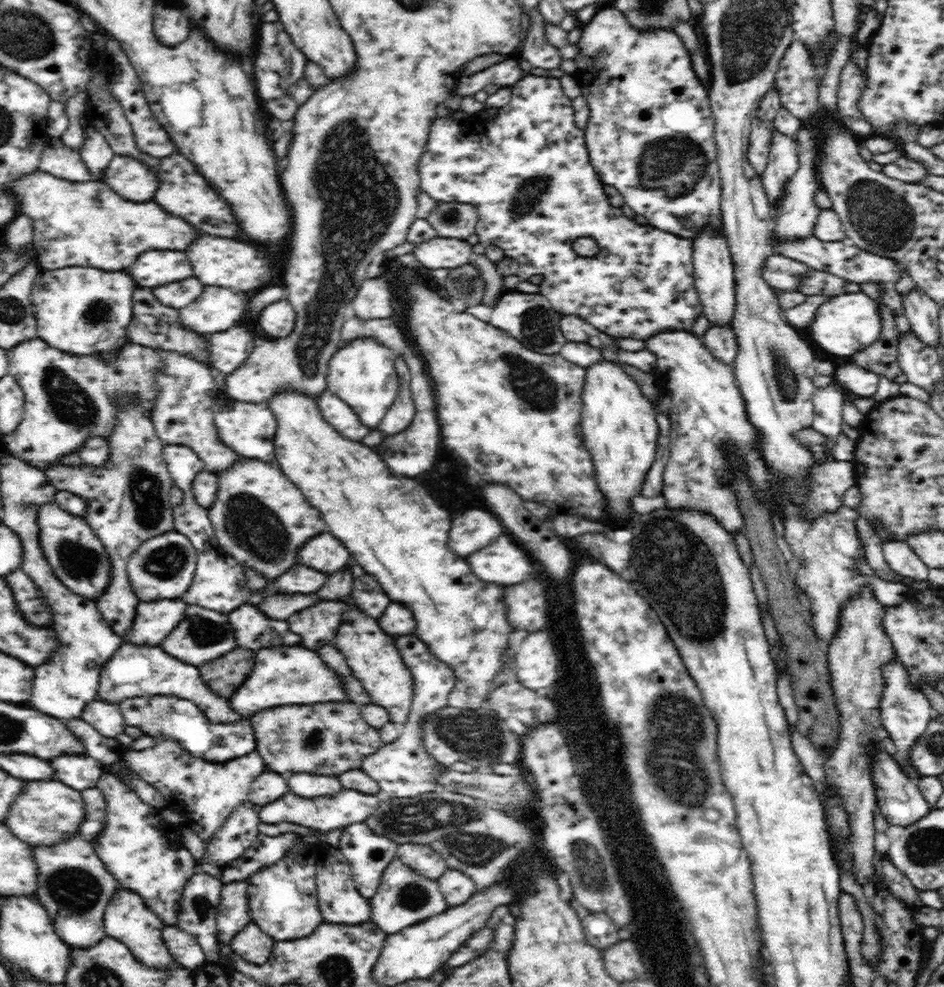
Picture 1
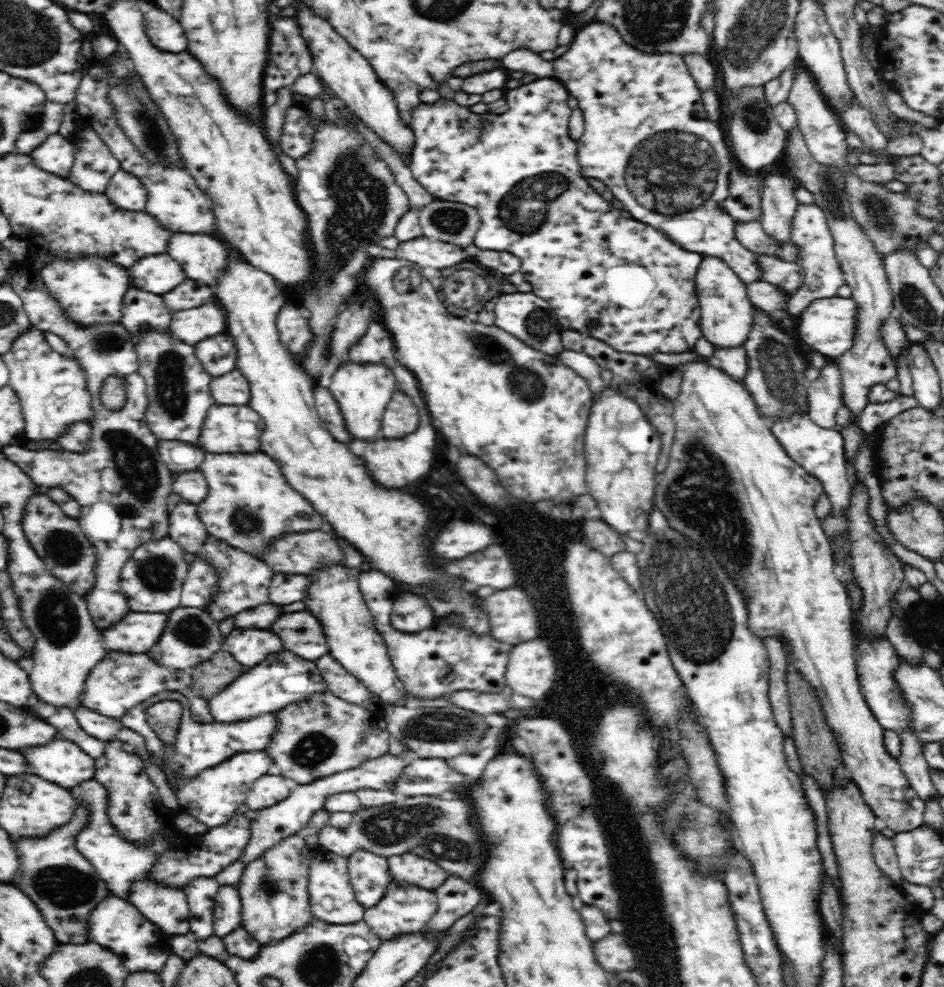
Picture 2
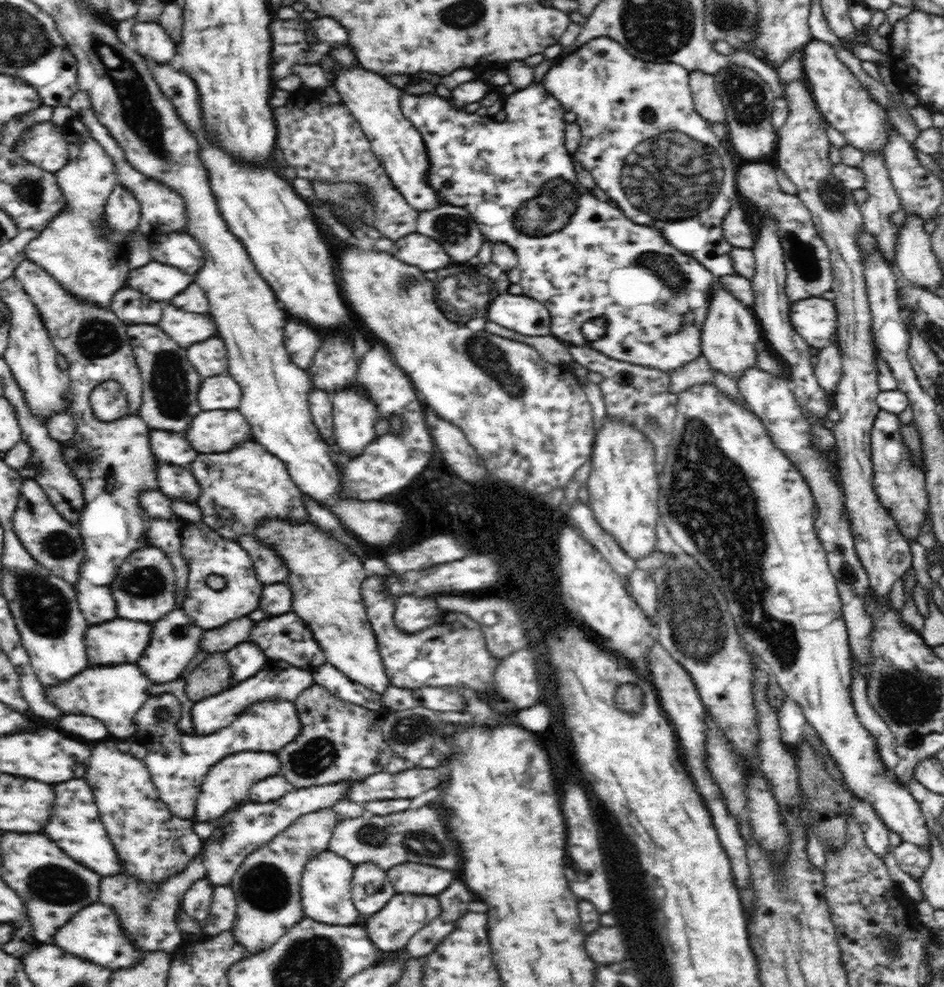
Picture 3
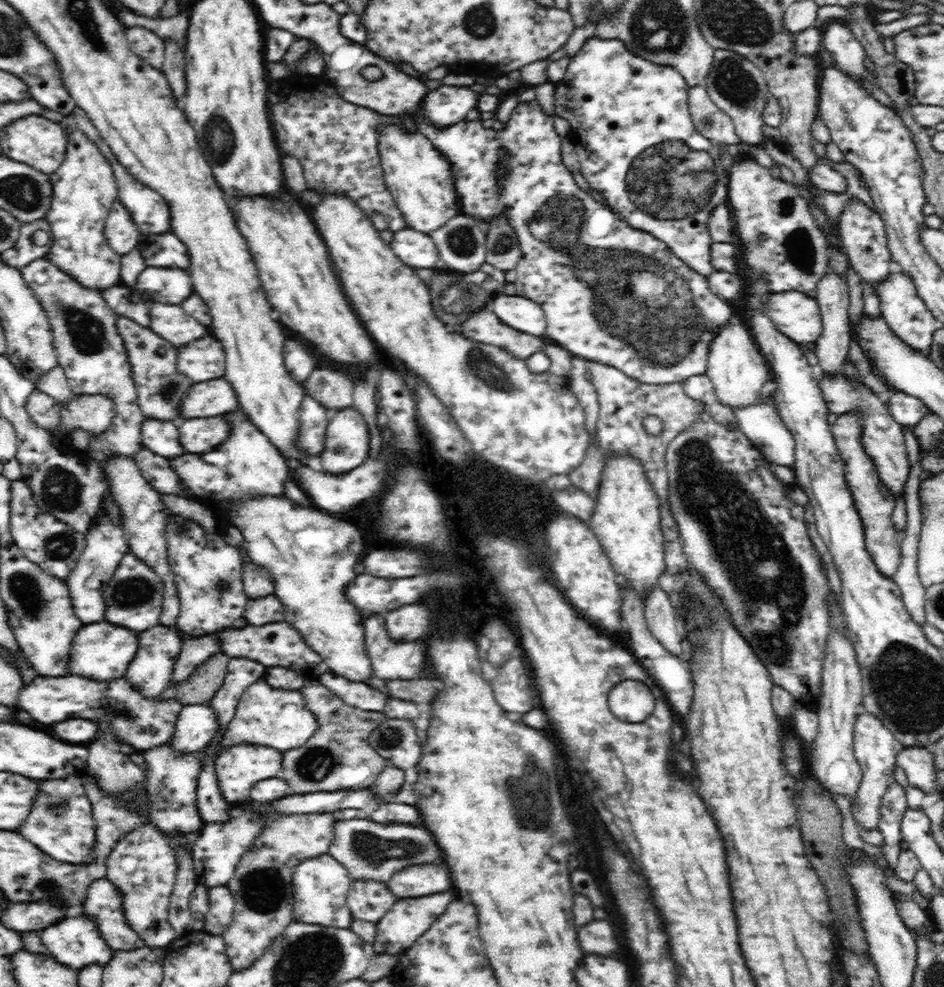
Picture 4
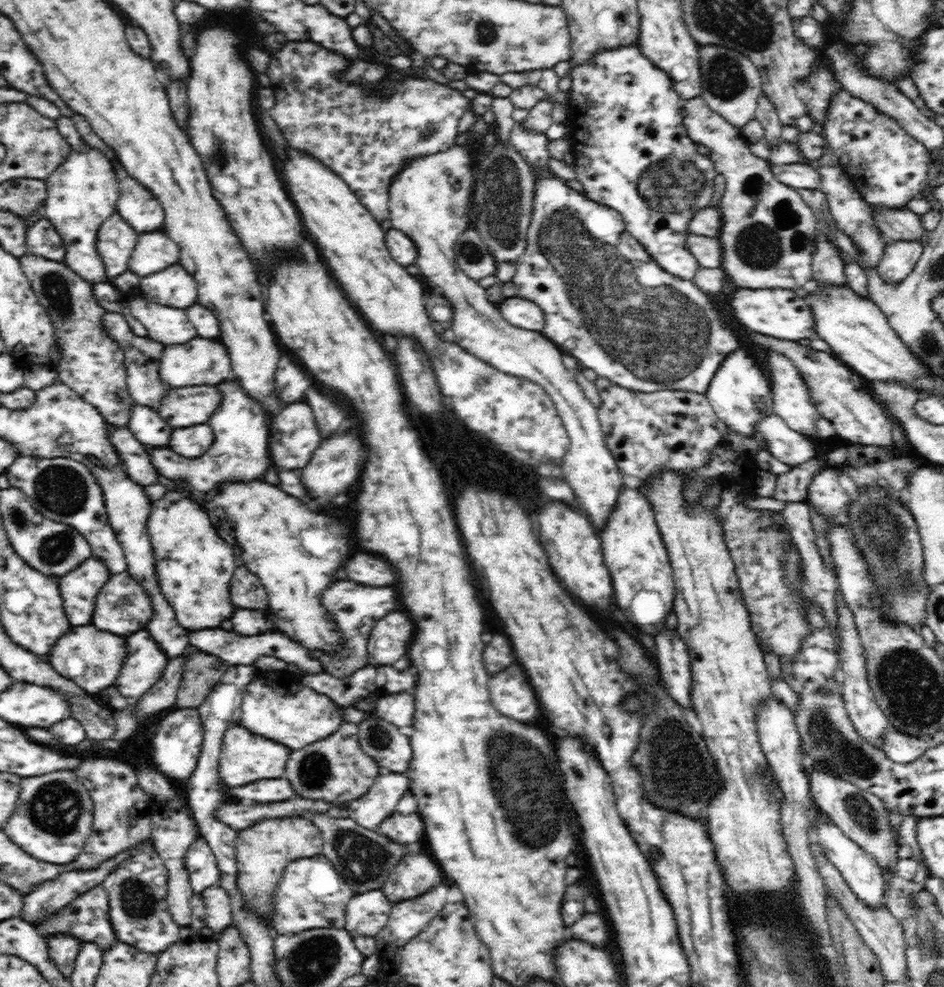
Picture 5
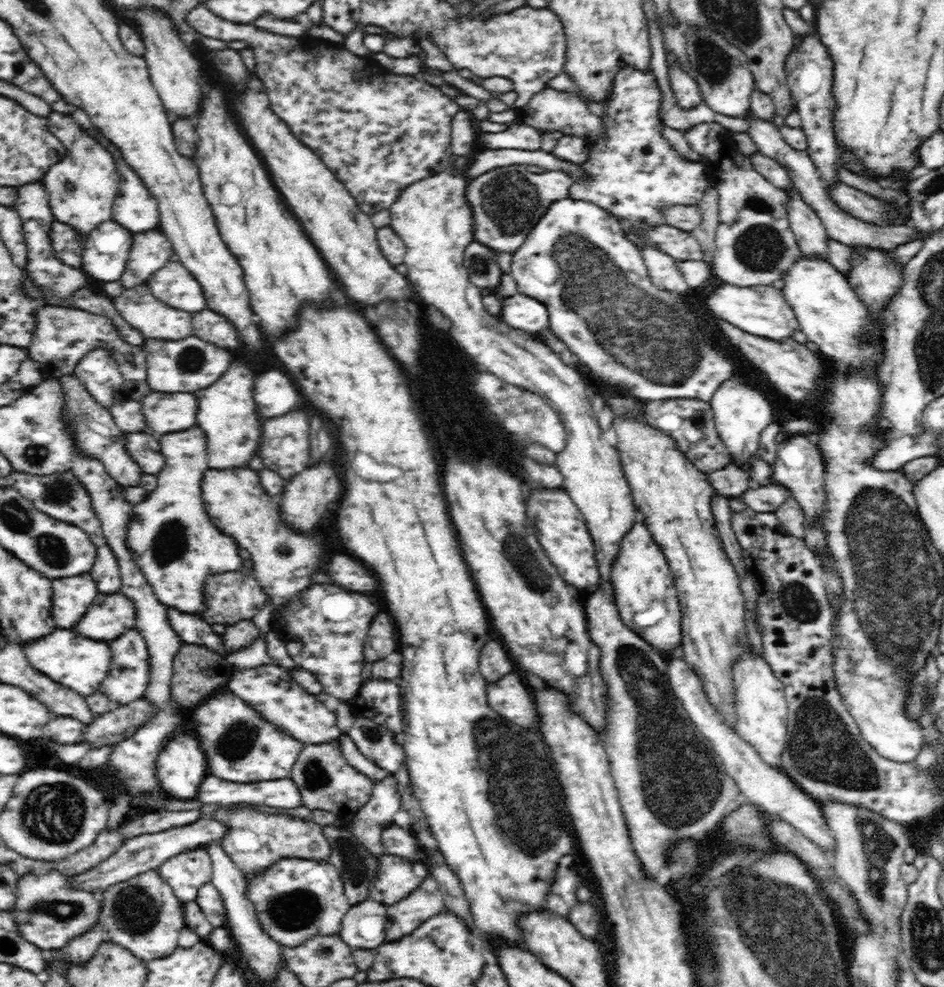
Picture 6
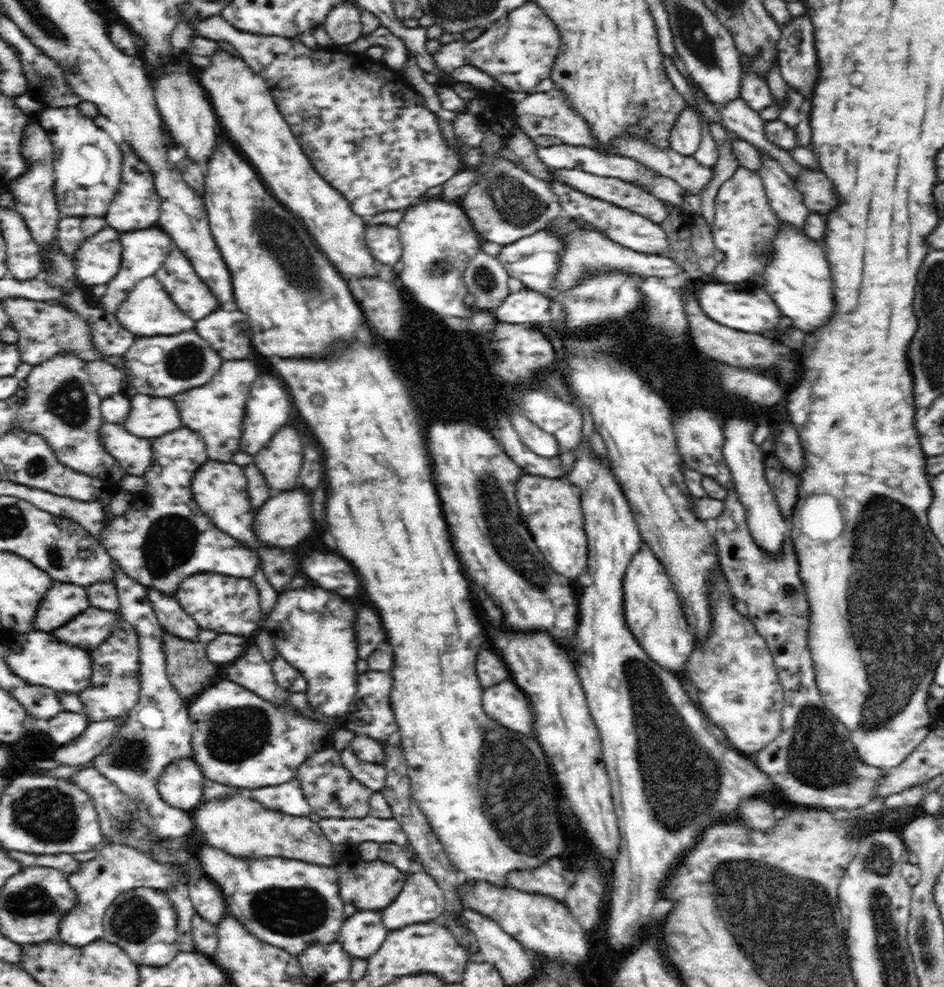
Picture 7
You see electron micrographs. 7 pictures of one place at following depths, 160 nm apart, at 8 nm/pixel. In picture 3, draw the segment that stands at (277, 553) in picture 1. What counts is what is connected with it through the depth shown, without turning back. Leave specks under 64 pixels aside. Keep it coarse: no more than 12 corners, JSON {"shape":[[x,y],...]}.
{"shape":[[252,438],[189,464],[223,538],[308,522],[285,464]]}

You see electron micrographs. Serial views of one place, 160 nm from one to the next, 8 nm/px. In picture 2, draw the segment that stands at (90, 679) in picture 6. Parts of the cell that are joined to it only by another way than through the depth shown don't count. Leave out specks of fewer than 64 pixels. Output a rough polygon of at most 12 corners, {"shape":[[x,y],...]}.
{"shape":[[132,612],[102,630],[110,652],[148,652],[168,612]]}

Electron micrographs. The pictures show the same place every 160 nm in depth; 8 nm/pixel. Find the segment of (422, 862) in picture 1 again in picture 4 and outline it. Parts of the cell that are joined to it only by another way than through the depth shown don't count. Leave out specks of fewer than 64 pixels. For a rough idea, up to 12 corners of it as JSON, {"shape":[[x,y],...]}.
{"shape":[[408,865],[386,883],[398,899],[452,886],[446,868]]}

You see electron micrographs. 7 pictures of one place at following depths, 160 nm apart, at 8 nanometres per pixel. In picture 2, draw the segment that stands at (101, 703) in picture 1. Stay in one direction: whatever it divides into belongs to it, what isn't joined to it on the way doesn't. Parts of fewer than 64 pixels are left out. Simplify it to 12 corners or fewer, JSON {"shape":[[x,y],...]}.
{"shape":[[83,705],[74,714],[84,732],[103,741],[125,727]]}

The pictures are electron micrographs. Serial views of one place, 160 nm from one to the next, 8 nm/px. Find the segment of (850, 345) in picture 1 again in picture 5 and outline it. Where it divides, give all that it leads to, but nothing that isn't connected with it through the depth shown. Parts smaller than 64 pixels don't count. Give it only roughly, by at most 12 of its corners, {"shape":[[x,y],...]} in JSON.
{"shape":[[792,289],[736,290],[728,306],[752,332],[816,337],[806,298]]}

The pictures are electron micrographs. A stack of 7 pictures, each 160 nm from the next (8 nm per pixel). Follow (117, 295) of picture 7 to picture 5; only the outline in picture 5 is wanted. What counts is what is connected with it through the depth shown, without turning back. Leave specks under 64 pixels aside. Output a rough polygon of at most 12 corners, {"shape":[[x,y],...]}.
{"shape":[[148,232],[128,268],[142,278],[176,264],[180,249],[166,234]]}

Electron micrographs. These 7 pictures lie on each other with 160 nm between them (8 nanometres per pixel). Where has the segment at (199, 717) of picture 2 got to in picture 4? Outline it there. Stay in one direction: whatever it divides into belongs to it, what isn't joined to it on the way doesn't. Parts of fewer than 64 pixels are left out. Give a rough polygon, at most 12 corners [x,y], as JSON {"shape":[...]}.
{"shape":[[38,675],[16,708],[42,724],[100,719],[137,751],[168,743],[183,707],[125,675]]}

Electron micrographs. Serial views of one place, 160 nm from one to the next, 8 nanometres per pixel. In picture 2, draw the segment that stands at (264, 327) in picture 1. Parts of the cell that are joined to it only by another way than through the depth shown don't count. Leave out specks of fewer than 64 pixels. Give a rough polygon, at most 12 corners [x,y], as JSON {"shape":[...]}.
{"shape":[[296,304],[277,314],[280,342],[290,354],[312,340],[308,317]]}

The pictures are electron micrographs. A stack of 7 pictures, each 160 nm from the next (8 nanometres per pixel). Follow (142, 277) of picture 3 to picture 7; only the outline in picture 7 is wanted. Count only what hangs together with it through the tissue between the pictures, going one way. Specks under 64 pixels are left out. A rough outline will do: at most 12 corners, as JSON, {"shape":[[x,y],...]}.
{"shape":[[178,247],[154,275],[192,320],[220,308]]}

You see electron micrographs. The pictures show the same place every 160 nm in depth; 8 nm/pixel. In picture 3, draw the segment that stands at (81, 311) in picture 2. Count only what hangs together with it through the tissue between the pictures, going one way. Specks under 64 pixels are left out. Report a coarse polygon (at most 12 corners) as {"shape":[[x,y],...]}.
{"shape":[[73,117],[67,200],[26,258],[90,306],[110,309],[128,264],[101,234],[119,184],[112,157]]}

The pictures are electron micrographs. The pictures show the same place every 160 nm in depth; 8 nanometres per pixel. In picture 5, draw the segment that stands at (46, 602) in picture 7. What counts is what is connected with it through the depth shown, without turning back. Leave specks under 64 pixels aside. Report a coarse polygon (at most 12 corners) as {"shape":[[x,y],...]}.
{"shape":[[95,556],[57,580],[72,626],[90,624],[111,578]]}

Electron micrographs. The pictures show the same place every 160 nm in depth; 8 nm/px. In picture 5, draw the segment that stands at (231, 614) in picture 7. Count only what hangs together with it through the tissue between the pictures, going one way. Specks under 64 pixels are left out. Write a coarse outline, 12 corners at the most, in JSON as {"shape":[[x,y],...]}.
{"shape":[[243,565],[232,576],[235,610],[266,608],[260,579]]}

